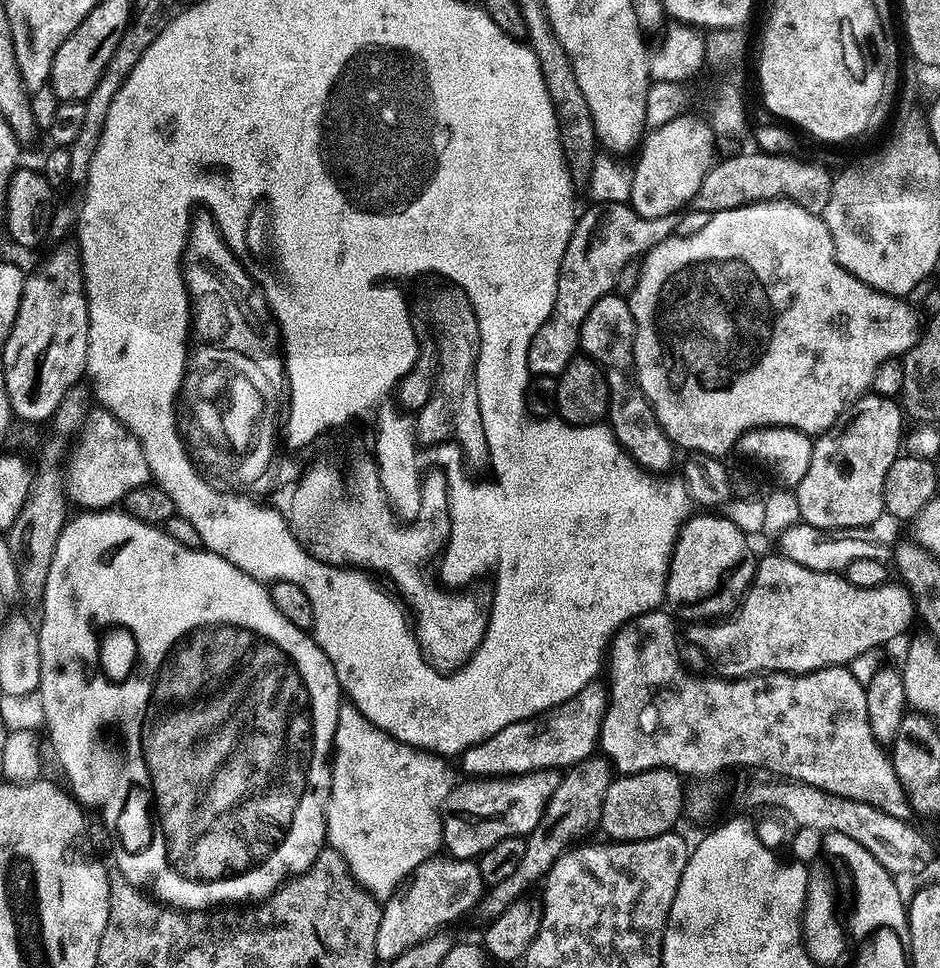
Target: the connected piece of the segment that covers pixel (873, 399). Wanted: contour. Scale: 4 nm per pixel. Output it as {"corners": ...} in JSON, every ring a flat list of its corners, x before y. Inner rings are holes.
{"corners":[[865,394,849,404,831,428,815,437,810,468,794,488,800,520,815,528,856,528,866,527,884,514,884,479,886,470,890,470,897,456,901,455,904,424,906,425,905,413,891,396]]}

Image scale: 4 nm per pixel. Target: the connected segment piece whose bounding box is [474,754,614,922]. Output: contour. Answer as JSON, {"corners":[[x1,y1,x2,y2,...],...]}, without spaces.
{"corners":[[593,754,567,769,560,777,558,790,550,798,538,826,528,833,526,839,526,854,522,863,514,869,502,882,487,885,486,891,480,897,479,904,474,909,474,916,483,922,490,922,509,908,513,902,521,899,529,891,531,884,539,885,548,875,550,866,558,862,562,853,573,847,576,840,599,827,602,812,602,802,605,801,606,791,612,785,614,769,607,757]]}

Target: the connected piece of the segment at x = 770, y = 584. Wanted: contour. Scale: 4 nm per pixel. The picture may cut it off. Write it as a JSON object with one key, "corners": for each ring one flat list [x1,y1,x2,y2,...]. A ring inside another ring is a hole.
{"corners":[[773,554,773,556,759,557,756,565,756,573,752,575,752,584,744,593,743,600,740,601,740,607,736,609,731,618,725,619,723,622,696,622,691,625,692,628,688,632,688,636,696,644,704,647,706,655,712,659,712,664,717,673,724,678,739,678,742,676,754,676,760,673,767,674,769,672,791,672,799,674,801,672,813,672,819,668,834,668,837,666,848,666,854,658,858,658,862,654,873,650,880,650,883,644,888,644,891,640,896,640,908,627,911,626,912,620,917,619,916,607,912,601,911,594,907,588,900,582,889,582,882,586,870,586,863,588,862,586,854,586,847,578,839,572,819,572,818,570,810,570,806,566,798,566,798,562,794,562,790,558]]}

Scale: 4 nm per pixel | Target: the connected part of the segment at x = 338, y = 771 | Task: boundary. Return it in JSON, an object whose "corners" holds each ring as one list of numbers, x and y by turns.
{"corners":[[351,702,341,703,338,726,332,739,332,789,328,799,327,843,342,858,348,873,365,892,383,902,397,891,422,862,441,851,444,843,442,809,458,783,456,772,445,757,403,744,365,718]]}

